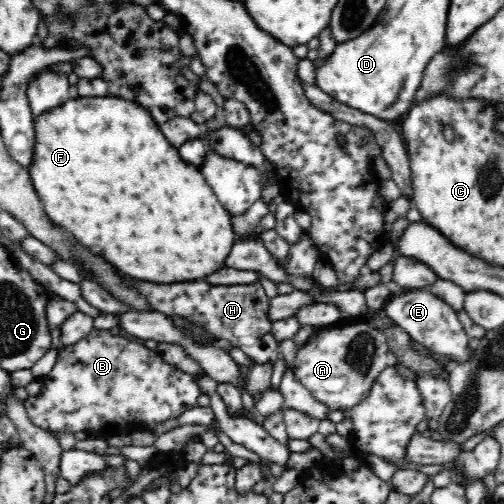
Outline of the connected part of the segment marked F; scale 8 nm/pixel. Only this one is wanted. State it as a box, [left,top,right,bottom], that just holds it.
[28,94,236,284]

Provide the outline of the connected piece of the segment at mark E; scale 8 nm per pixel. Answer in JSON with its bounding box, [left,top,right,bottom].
[383,289,473,364]

